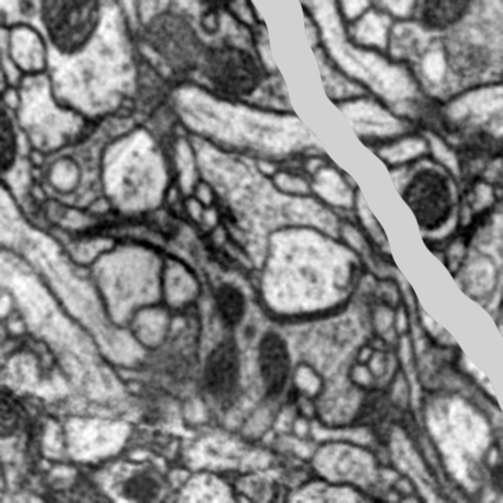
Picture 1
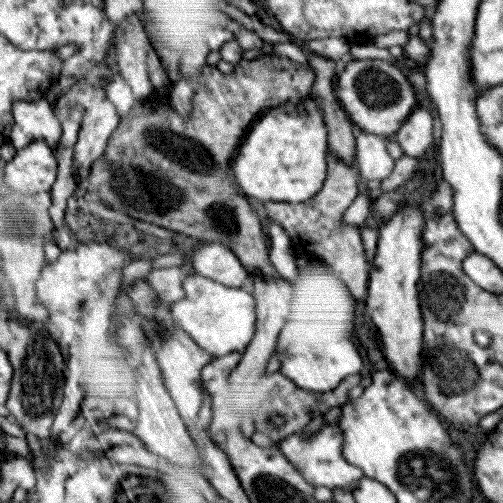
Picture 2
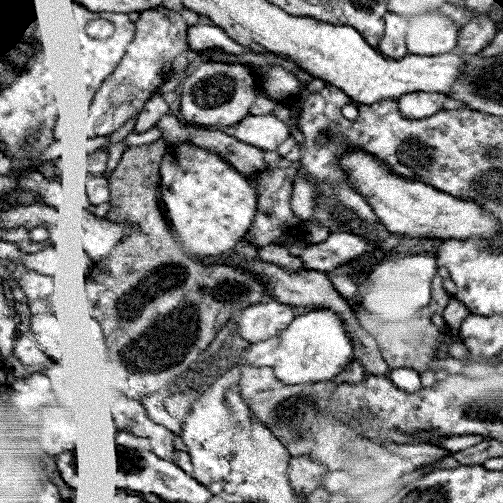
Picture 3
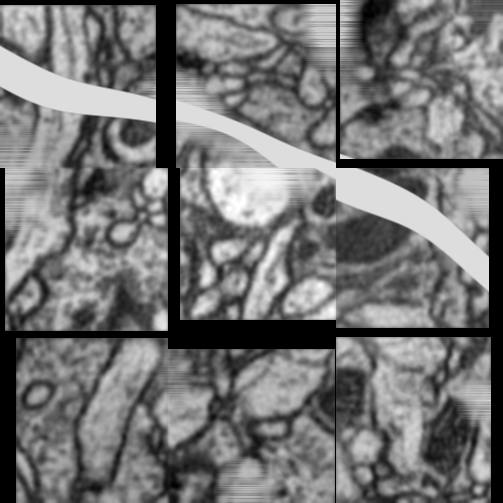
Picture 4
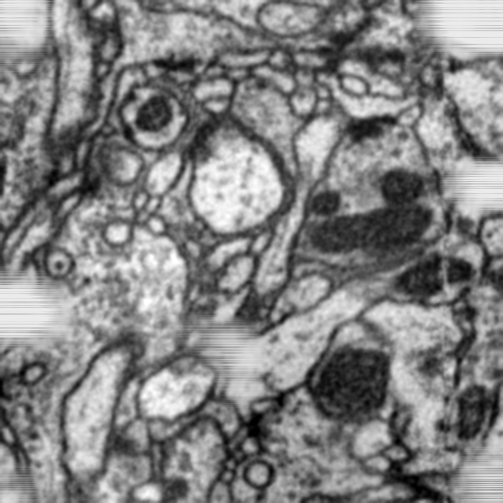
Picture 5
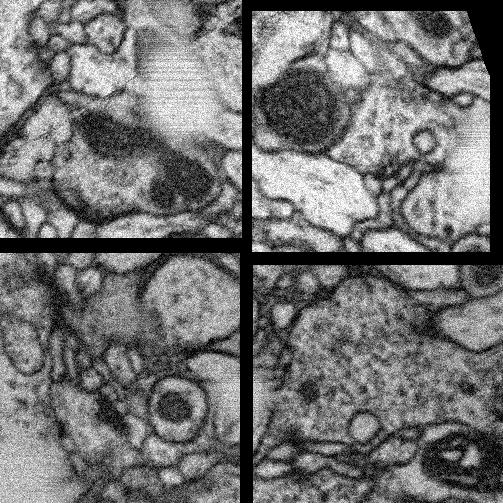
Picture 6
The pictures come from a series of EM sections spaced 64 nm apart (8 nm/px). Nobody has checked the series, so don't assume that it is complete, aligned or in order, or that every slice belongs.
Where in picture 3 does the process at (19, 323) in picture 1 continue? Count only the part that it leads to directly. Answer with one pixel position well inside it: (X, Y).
(333, 482)

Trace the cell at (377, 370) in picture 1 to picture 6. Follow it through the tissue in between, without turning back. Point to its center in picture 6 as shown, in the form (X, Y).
(89, 281)

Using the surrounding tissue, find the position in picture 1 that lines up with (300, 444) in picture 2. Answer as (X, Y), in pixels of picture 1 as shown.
(51, 141)

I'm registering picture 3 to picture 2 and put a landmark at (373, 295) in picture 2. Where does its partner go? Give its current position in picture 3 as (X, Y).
(379, 211)

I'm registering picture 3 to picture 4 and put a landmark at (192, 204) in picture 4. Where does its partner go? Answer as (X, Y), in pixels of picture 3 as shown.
(270, 175)

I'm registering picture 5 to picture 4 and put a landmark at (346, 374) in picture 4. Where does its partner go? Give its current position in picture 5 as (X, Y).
(365, 359)

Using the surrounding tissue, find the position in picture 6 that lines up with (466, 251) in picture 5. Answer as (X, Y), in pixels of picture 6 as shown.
(130, 54)

